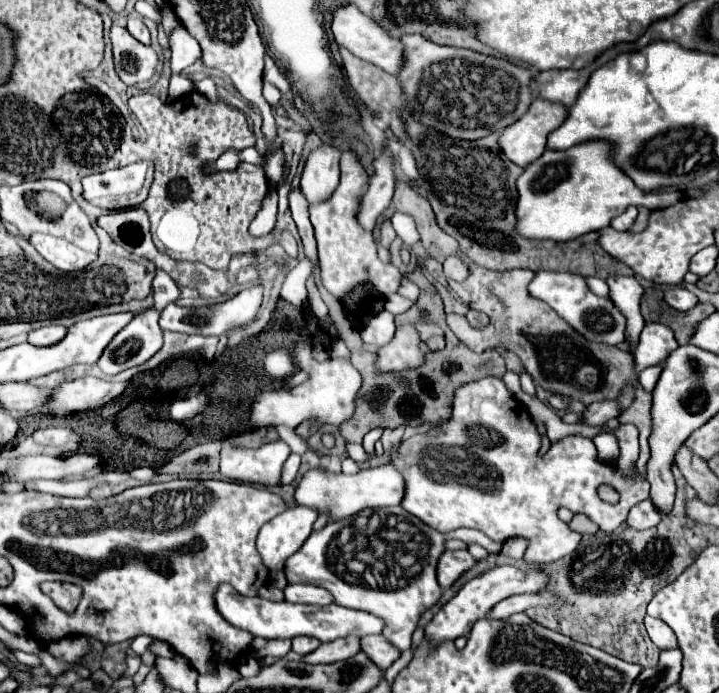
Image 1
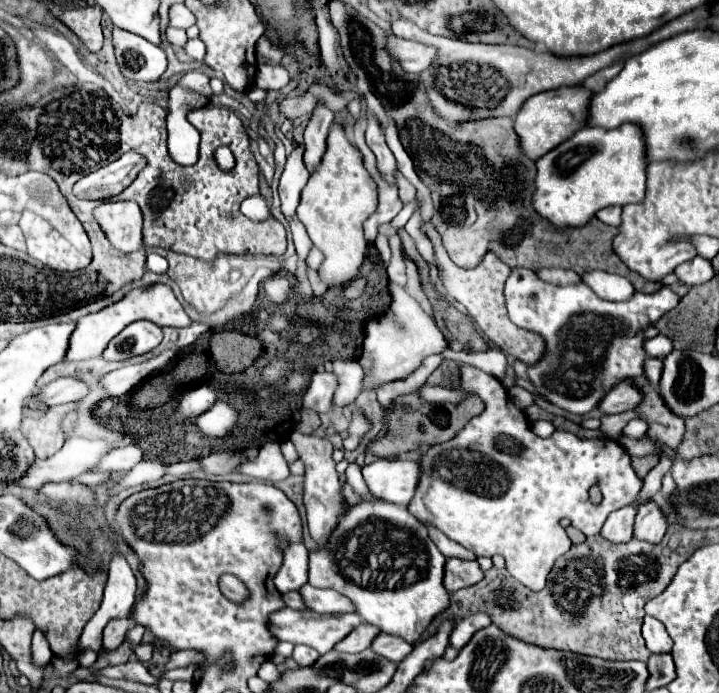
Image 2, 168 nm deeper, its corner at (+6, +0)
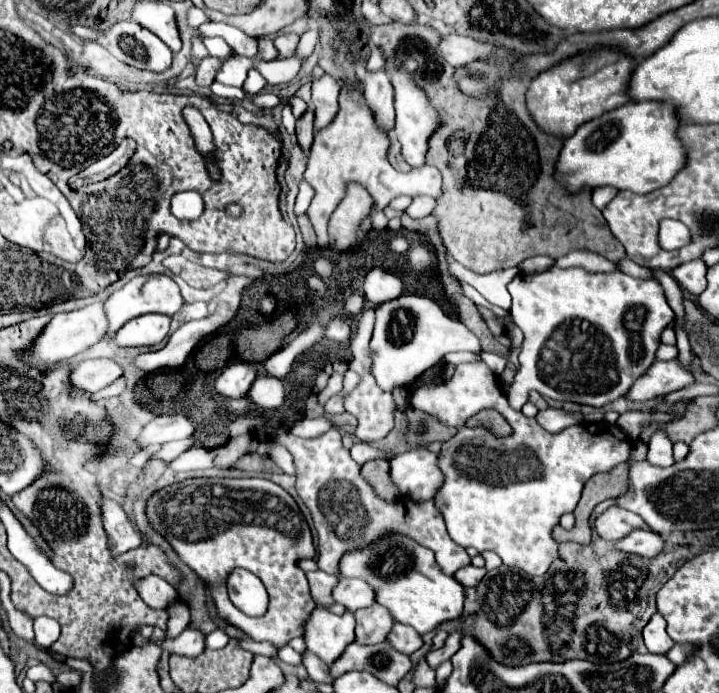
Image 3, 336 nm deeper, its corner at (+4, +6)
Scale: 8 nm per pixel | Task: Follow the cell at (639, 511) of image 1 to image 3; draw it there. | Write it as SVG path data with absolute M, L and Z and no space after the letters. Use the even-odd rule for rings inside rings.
M609 507L601 517L595 519L595 531L605 541L619 541L633 529L649 529L649 525L639 515L621 507Z

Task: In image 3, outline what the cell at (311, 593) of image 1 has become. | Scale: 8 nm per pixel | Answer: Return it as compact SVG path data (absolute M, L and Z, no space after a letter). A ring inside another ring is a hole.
M341 579L337 587L333 589L333 597L337 603L345 605L349 611L357 611L361 607L349 607L349 605L373 605L375 603L375 589L363 579Z

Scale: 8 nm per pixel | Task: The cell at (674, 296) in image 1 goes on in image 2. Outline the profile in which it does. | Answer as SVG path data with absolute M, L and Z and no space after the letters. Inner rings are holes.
M515 267L507 281L511 321L523 329L537 331L547 341L545 361L527 369L535 391L549 403L575 415L585 415L595 409L605 391L619 379L643 373L643 329L677 307L679 301L681 297L665 285L651 295L635 293L625 303L605 301L585 283L553 285L537 279L537 273L525 267Z

